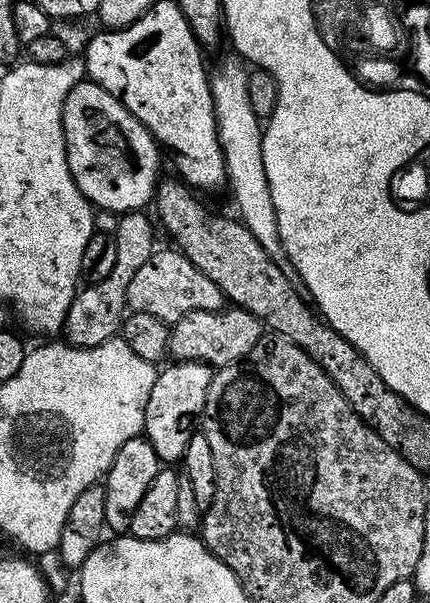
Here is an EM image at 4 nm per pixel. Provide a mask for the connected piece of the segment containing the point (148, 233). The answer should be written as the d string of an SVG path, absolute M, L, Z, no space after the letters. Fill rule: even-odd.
M131 210L122 213L117 219L117 230L112 234L115 240L116 259L112 271L104 280L98 282L90 282L82 285L78 289L77 294L73 298L71 308L65 317L65 325L63 327L64 341L71 346L98 346L107 340L118 337L121 323L127 317L127 288L131 284L131 280L139 273L139 268L143 268L143 264L147 264L147 260L151 260L155 249L153 243L153 226L155 230L155 222L152 217L149 218L145 212L141 210Z

